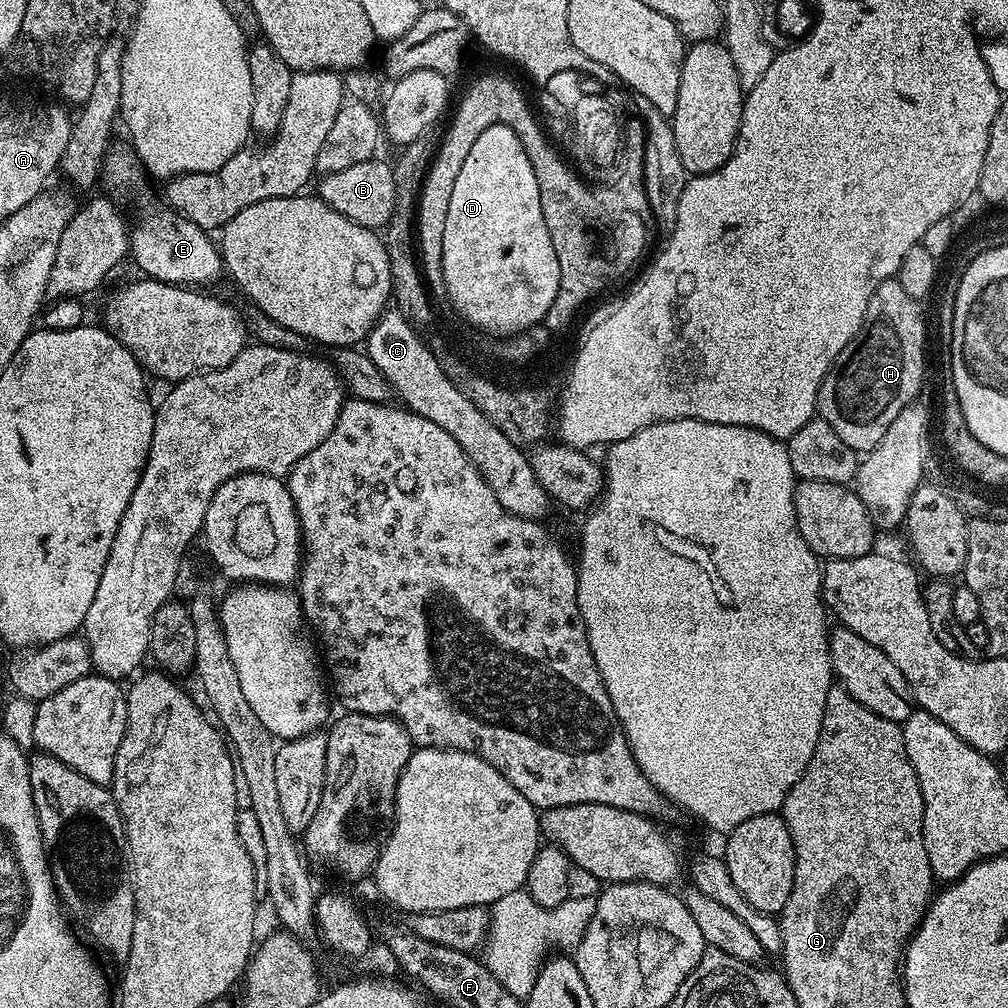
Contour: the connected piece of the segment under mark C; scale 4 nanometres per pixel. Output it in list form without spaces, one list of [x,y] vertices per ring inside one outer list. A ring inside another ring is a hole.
[[[395,310],[385,311],[376,319],[376,325],[368,332],[366,351],[374,366],[386,374],[393,393],[400,396],[399,403],[409,412],[425,416],[434,426],[442,426],[458,446],[468,455],[472,465],[482,474],[490,490],[506,511],[525,520],[545,519],[550,498],[546,490],[534,478],[532,463],[528,461],[525,449],[519,443],[511,441],[507,434],[490,422],[474,403],[470,402],[446,378],[445,371],[439,366],[439,360],[432,348],[424,345],[424,340],[415,327],[408,323],[402,313]]]

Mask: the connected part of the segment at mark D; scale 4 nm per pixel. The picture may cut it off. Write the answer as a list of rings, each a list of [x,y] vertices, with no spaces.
[[[492,124],[470,146],[470,154],[466,154],[466,162],[462,162],[462,170],[454,181],[454,190],[450,190],[450,210],[446,213],[446,230],[443,231],[441,268],[445,276],[446,290],[451,307],[459,313],[465,321],[468,321],[474,329],[487,332],[493,337],[509,337],[516,333],[527,331],[528,328],[539,325],[544,315],[554,306],[554,298],[558,294],[558,282],[560,271],[558,270],[558,254],[554,254],[554,242],[550,242],[550,230],[546,230],[546,218],[542,214],[542,198],[538,190],[538,178],[534,178],[534,166],[530,166],[530,158],[526,156],[526,150],[505,124]]]

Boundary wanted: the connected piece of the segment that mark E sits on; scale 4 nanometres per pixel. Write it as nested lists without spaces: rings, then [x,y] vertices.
[[[161,206],[152,208],[140,216],[140,228],[133,227],[130,232],[130,256],[136,259],[136,264],[141,268],[143,275],[149,280],[161,280],[167,284],[181,286],[208,286],[219,278],[220,272],[225,271],[223,259],[217,241],[209,233],[201,230],[190,218],[186,218],[174,208]]]

